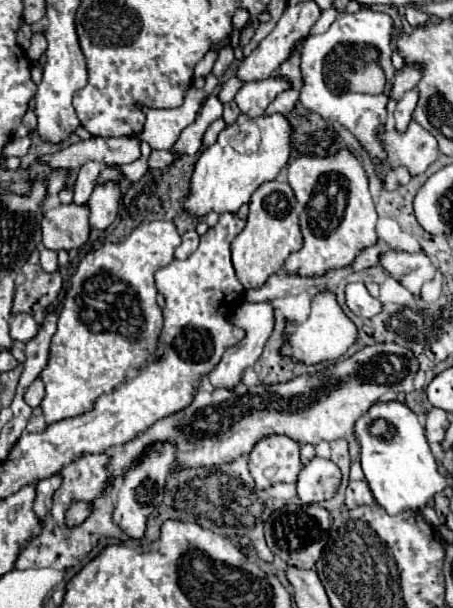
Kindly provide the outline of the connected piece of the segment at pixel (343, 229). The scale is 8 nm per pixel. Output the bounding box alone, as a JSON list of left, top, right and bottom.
[283,150,377,278]

